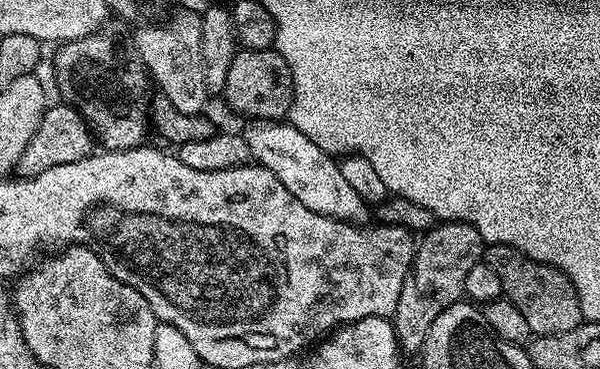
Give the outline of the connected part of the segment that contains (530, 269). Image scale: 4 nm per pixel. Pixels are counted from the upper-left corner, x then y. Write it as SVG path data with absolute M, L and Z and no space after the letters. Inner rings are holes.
M509 245L487 246L482 254L482 261L490 267L490 271L494 271L494 275L498 275L503 296L510 303L514 303L518 311L522 311L533 334L561 333L578 327L584 320L578 291L574 291L574 283L561 269L538 263Z

